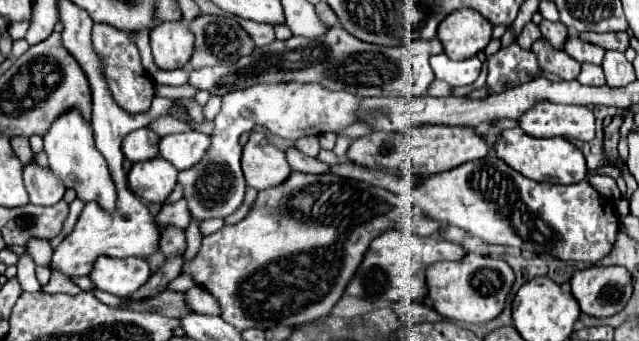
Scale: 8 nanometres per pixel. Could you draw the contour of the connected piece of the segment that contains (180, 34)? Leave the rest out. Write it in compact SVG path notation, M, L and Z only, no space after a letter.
M184 21L158 23L150 33L154 63L160 69L184 67L194 49L194 33Z

